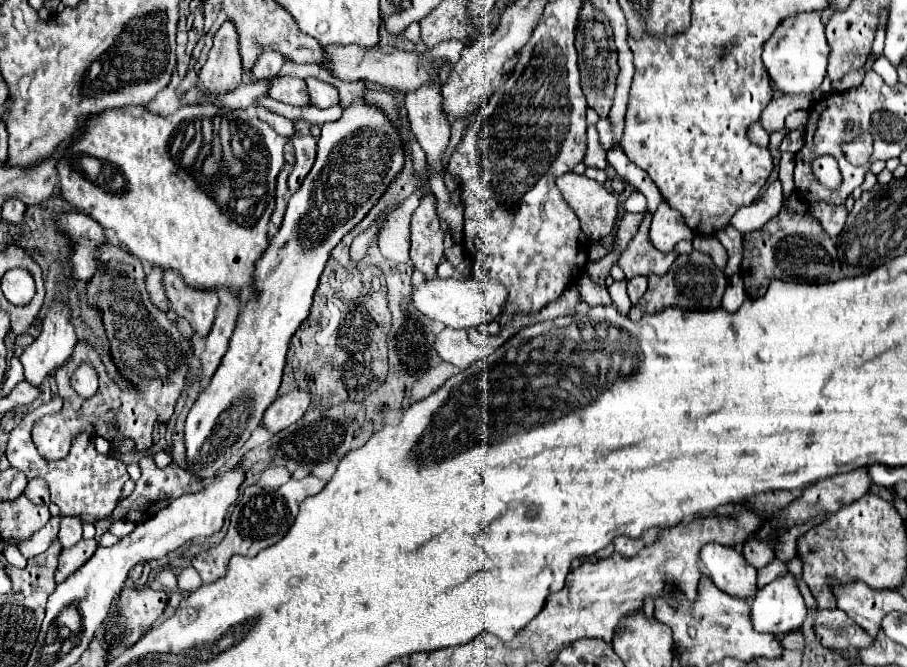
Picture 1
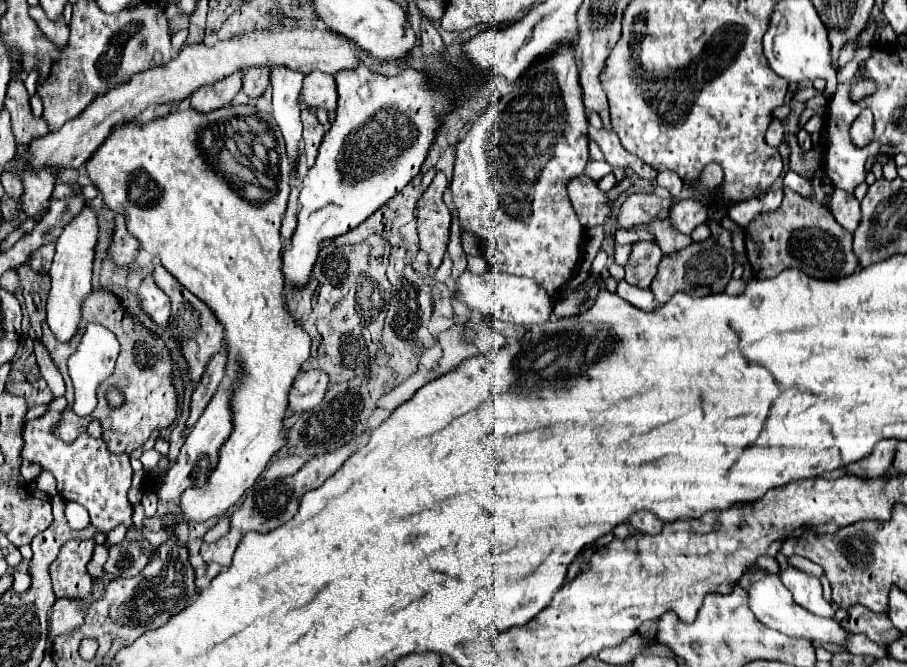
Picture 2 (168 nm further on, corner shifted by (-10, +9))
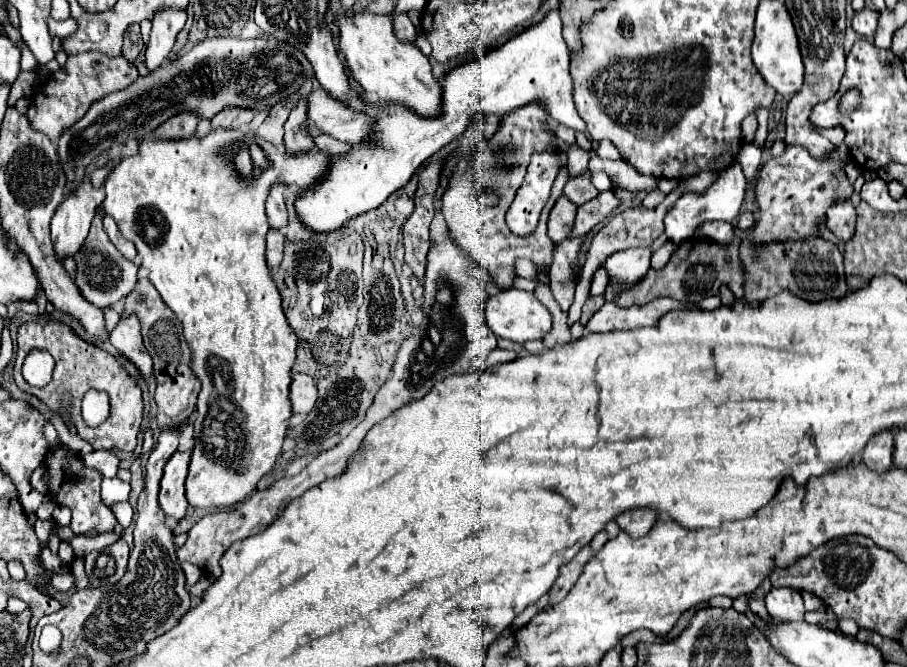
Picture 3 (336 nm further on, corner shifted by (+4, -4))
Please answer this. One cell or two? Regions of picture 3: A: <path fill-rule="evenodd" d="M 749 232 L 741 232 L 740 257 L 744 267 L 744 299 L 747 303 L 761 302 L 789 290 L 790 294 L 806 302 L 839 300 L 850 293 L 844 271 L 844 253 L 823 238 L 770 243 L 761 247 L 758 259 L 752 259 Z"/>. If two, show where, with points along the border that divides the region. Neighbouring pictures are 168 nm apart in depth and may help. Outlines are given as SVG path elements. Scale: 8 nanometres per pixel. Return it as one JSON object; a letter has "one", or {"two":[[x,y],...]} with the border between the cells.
{"A":"one"}

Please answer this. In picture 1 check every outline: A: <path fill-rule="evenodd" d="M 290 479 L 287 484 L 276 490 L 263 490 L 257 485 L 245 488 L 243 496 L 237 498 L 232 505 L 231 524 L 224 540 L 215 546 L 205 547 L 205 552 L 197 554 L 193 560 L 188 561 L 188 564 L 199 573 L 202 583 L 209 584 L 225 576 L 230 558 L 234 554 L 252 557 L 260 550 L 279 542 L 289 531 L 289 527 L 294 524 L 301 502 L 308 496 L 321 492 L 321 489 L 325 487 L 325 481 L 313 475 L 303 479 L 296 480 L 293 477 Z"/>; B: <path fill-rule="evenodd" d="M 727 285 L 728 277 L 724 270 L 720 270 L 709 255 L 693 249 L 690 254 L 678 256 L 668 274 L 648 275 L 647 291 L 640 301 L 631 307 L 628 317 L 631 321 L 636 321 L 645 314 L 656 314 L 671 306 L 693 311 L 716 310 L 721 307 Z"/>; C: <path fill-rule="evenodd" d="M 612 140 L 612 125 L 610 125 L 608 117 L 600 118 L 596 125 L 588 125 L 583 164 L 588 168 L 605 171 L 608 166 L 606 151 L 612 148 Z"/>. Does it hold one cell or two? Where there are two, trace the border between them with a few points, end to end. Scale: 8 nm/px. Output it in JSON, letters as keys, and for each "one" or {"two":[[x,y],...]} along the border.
{"A":"one","B":"one","C":{"two":[[596,125],[597,141],[605,151]]}}

